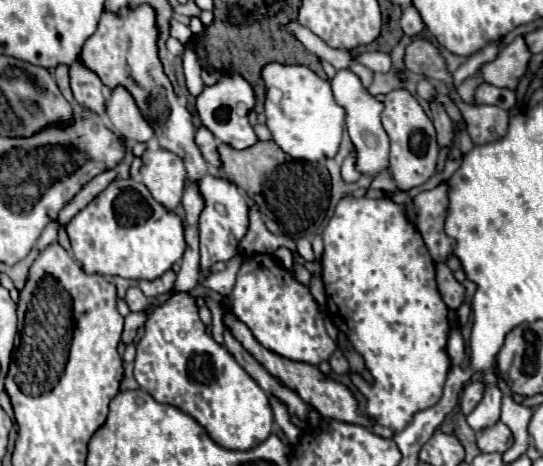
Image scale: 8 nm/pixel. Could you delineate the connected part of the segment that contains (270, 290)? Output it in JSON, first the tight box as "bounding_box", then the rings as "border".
{"bounding_box":[231,254,335,366],"border":[[[255,254],[241,264],[231,294],[231,308],[235,318],[253,332],[263,348],[283,358],[317,366],[319,362],[329,360],[335,350],[335,342],[325,332],[323,314],[309,288],[299,284],[293,274],[269,254]]]}

